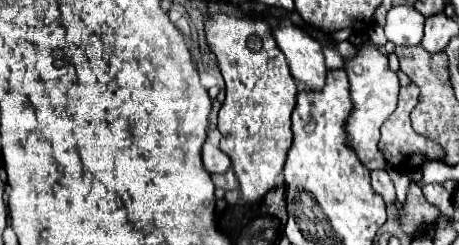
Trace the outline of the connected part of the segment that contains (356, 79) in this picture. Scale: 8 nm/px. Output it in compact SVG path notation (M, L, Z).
M369 40L357 46L357 52L353 58L345 60L343 70L347 72L349 86L351 86L351 102L353 110L351 116L345 120L345 132L347 132L347 146L357 154L363 166L369 170L385 168L387 162L379 150L379 126L391 116L391 112L397 106L397 94L399 94L399 78L389 68L387 56Z

